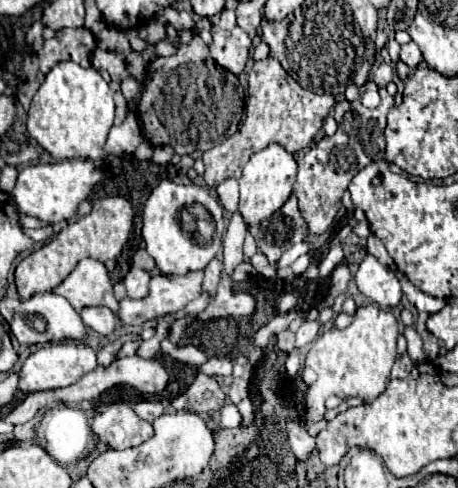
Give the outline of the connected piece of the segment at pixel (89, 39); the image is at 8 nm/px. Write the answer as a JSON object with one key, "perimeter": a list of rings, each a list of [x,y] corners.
{"perimeter":[[[59,29],[55,37],[45,41],[39,51],[41,73],[49,73],[49,69],[59,61],[75,61],[81,67],[91,67],[89,59],[95,47],[97,39],[89,29]]]}

